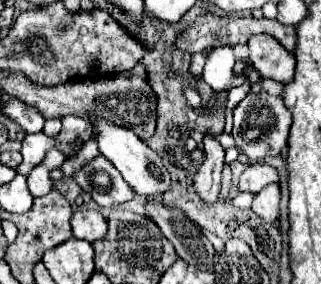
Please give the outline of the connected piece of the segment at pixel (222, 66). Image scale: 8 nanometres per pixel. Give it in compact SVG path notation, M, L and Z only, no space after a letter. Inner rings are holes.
M216 47L212 49L208 55L206 55L206 65L204 65L204 81L214 89L214 91L220 91L220 89L232 89L232 87L238 87L242 85L244 81L252 83L250 77L244 77L244 73L240 75L234 75L232 73L232 67L236 63L236 55L234 55L234 49L232 47Z

